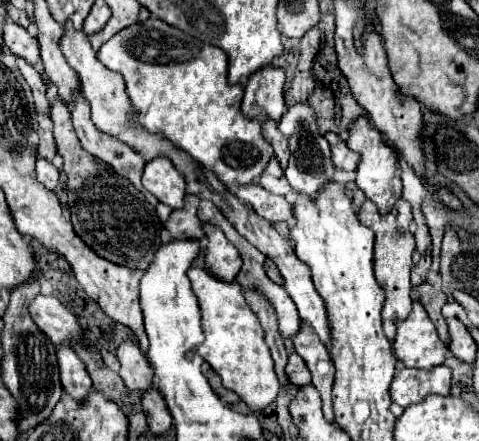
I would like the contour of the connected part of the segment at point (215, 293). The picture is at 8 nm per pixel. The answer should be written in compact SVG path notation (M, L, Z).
M190 268L188 278L200 304L202 330L206 336L196 348L196 354L202 356L222 378L222 384L228 390L234 390L252 410L266 408L276 400L280 384L274 374L272 356L264 344L264 332L256 320L256 314L246 304L242 288L238 284L222 282L200 268Z

